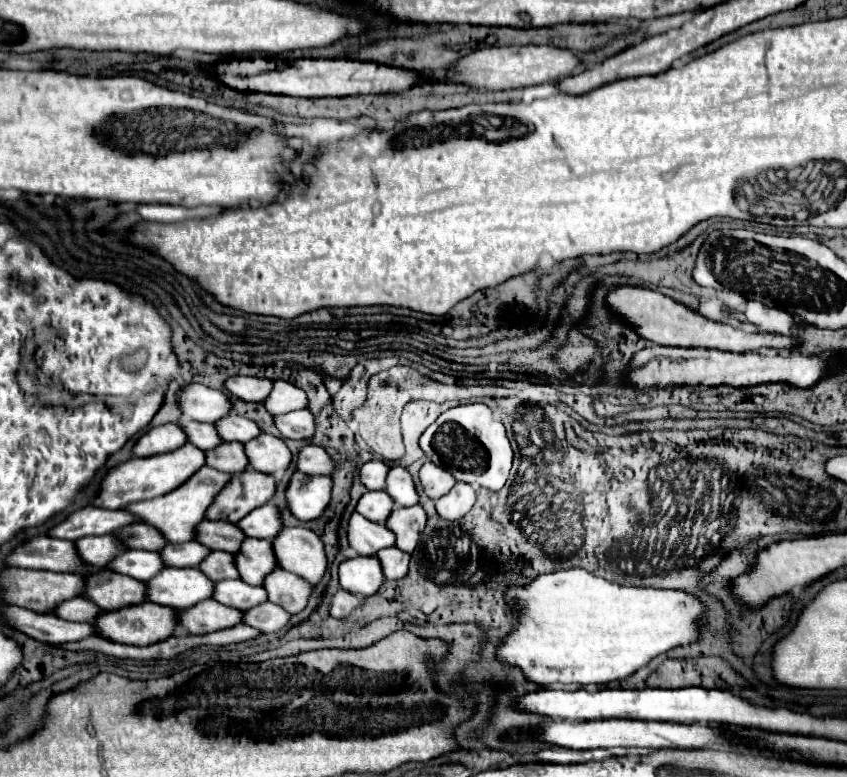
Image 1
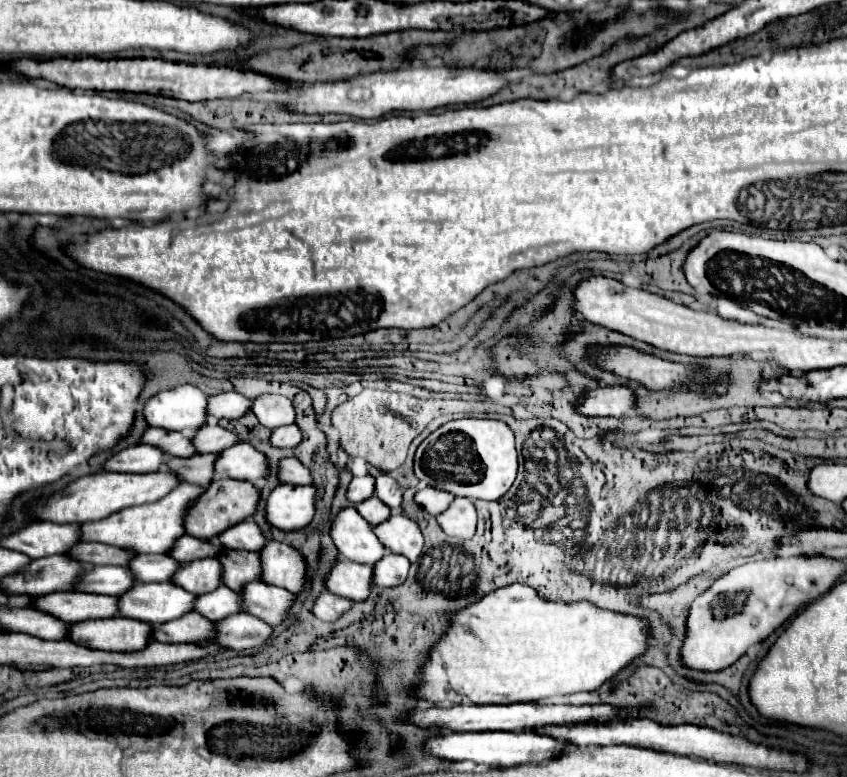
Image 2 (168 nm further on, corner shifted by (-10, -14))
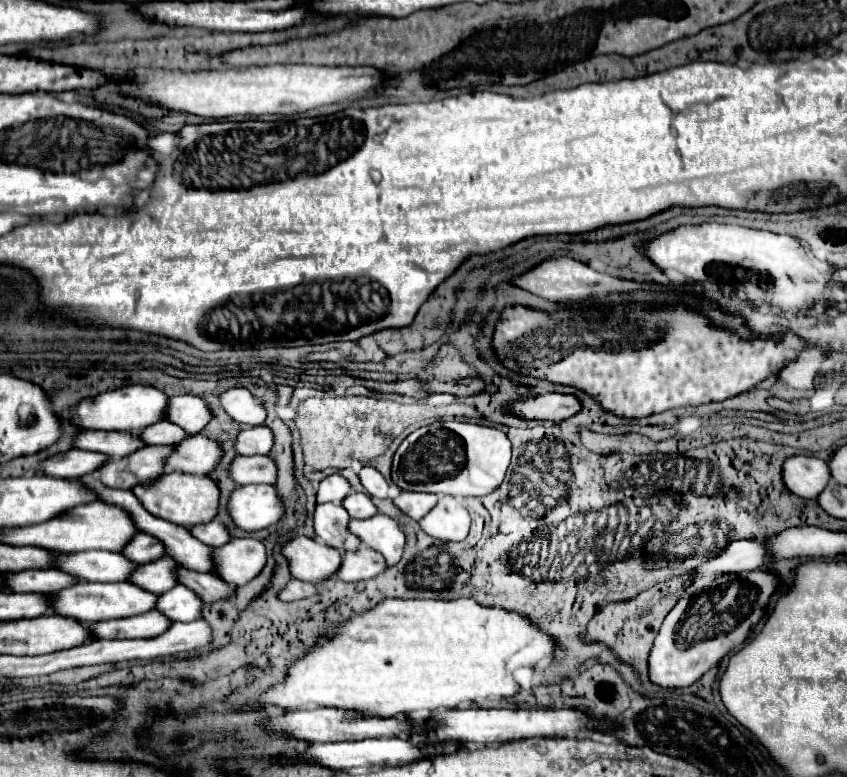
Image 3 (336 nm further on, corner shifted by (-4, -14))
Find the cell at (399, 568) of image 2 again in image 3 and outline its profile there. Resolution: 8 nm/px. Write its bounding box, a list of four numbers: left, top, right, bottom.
[333,547,387,581]

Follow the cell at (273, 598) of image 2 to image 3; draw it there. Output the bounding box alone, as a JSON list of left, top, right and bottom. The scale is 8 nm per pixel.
[175,567,231,603]

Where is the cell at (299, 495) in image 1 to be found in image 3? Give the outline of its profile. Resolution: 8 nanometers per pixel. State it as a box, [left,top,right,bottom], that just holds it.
[227,485,283,531]

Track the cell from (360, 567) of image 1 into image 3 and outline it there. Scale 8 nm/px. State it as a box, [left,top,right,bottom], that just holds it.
[281,537,341,583]

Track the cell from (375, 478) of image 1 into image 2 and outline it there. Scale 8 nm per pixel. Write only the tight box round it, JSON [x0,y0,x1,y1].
[349,475,375,505]

